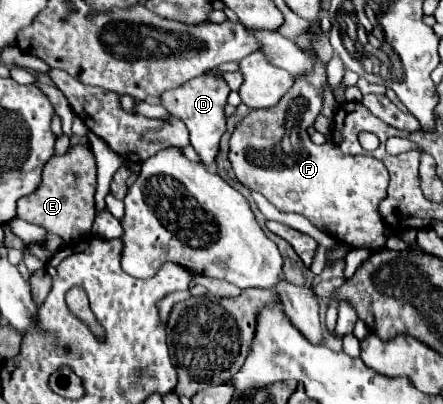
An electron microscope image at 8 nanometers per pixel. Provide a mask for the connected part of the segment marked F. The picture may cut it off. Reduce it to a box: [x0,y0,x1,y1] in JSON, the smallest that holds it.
[230,28,388,250]

